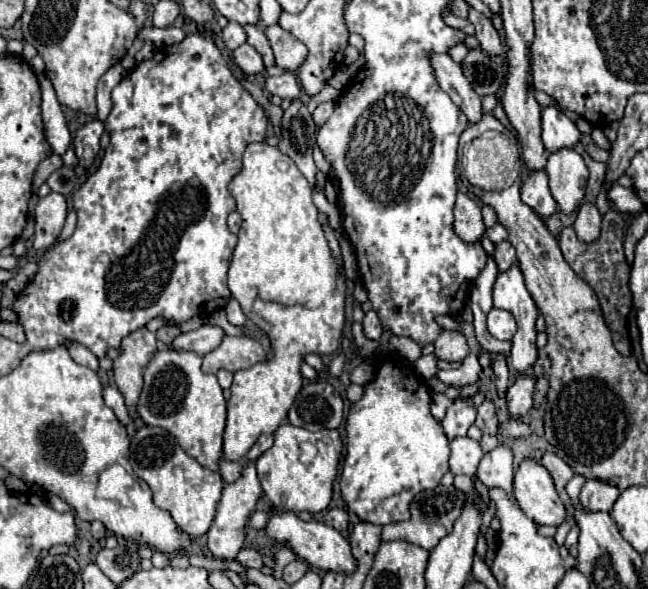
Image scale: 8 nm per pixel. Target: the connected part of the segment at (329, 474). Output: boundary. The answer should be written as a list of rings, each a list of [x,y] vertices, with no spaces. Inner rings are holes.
[[[282,424],[274,432],[274,444],[270,450],[266,450],[258,460],[258,476],[262,482],[262,490],[272,502],[272,506],[280,510],[292,510],[292,512],[322,512],[332,498],[332,482],[338,472],[338,460],[342,454],[342,440],[338,430],[324,430],[324,432],[308,432],[306,428],[296,428],[292,424]],[[300,442],[312,442],[318,448],[316,462],[302,464],[300,462]]]

